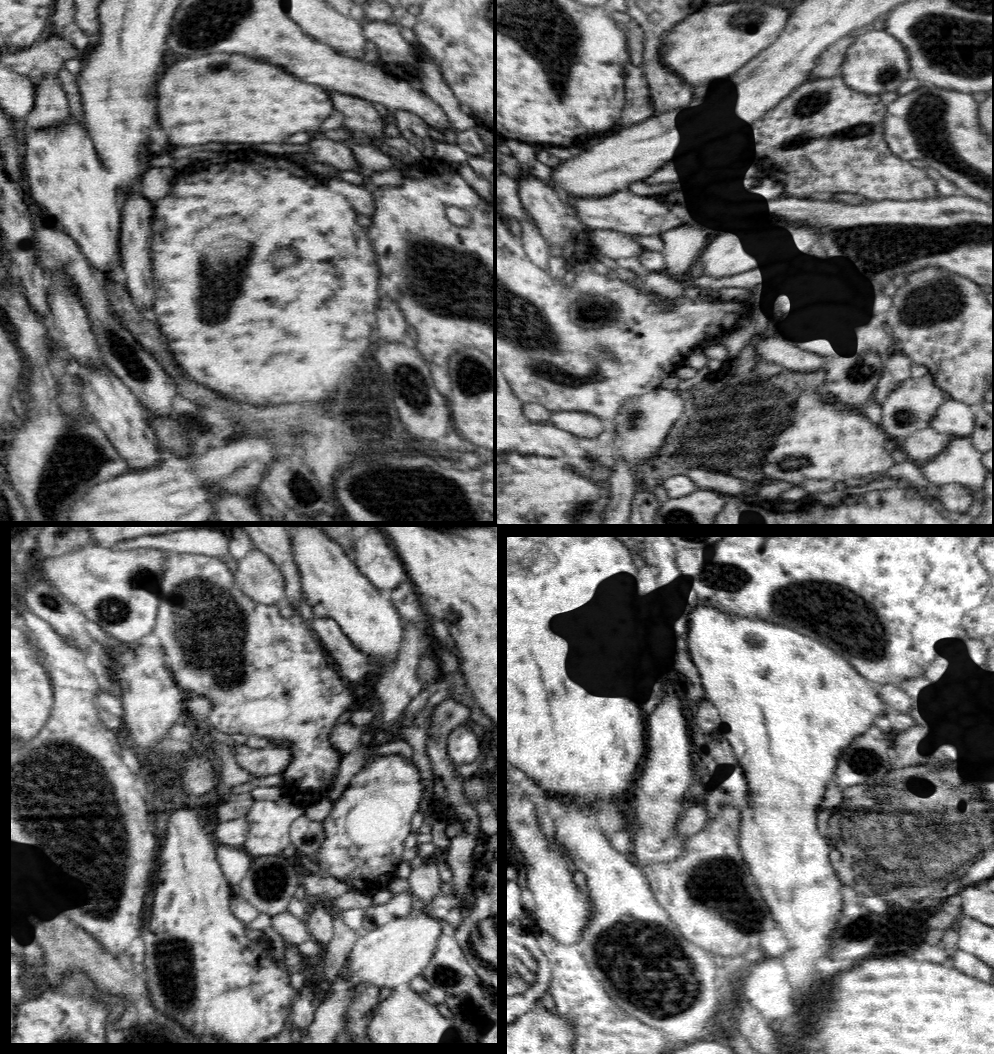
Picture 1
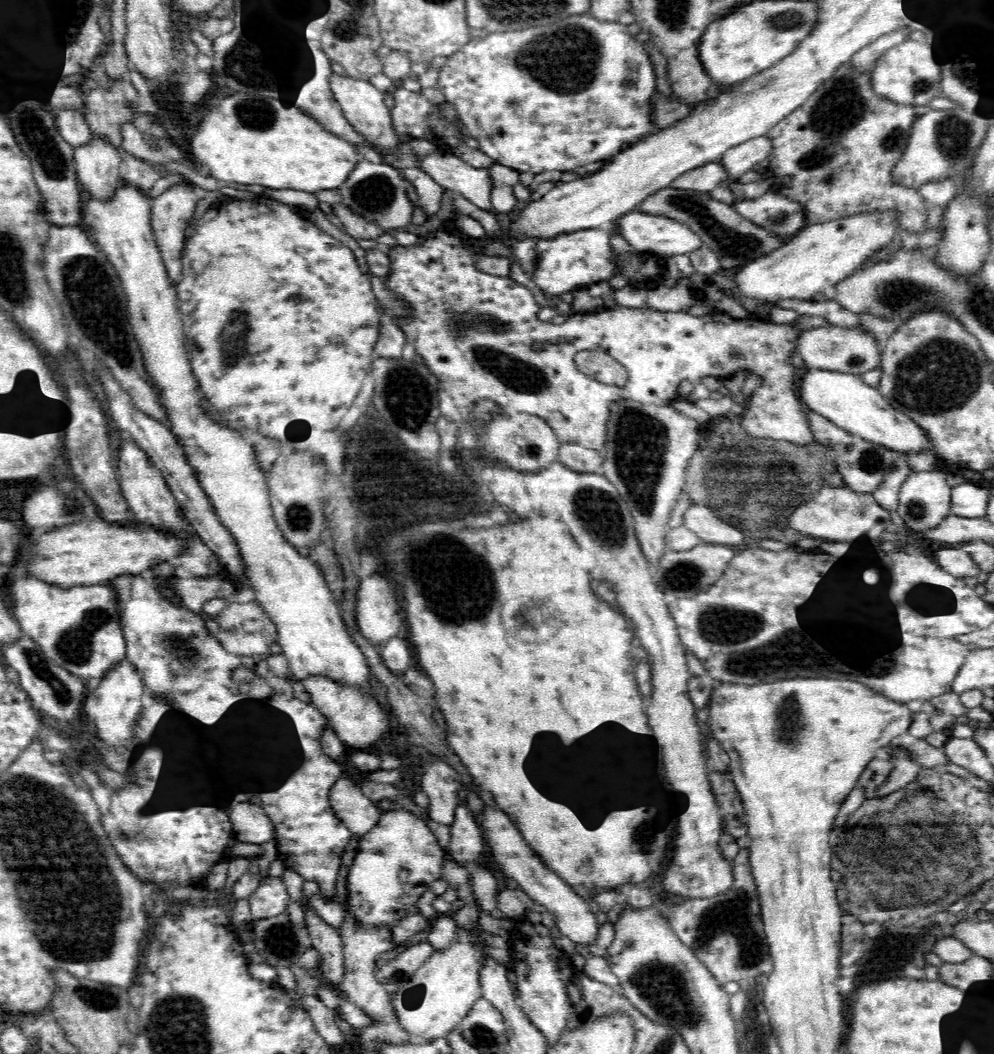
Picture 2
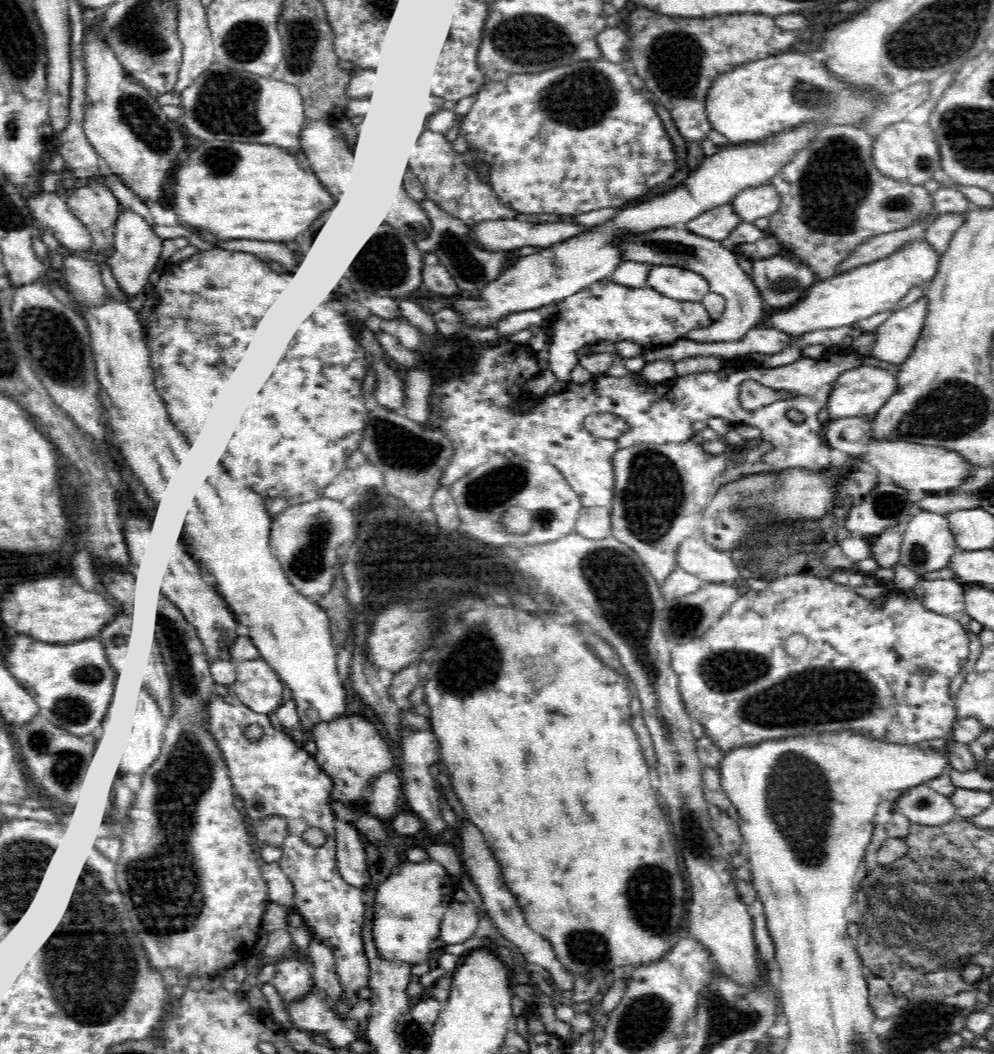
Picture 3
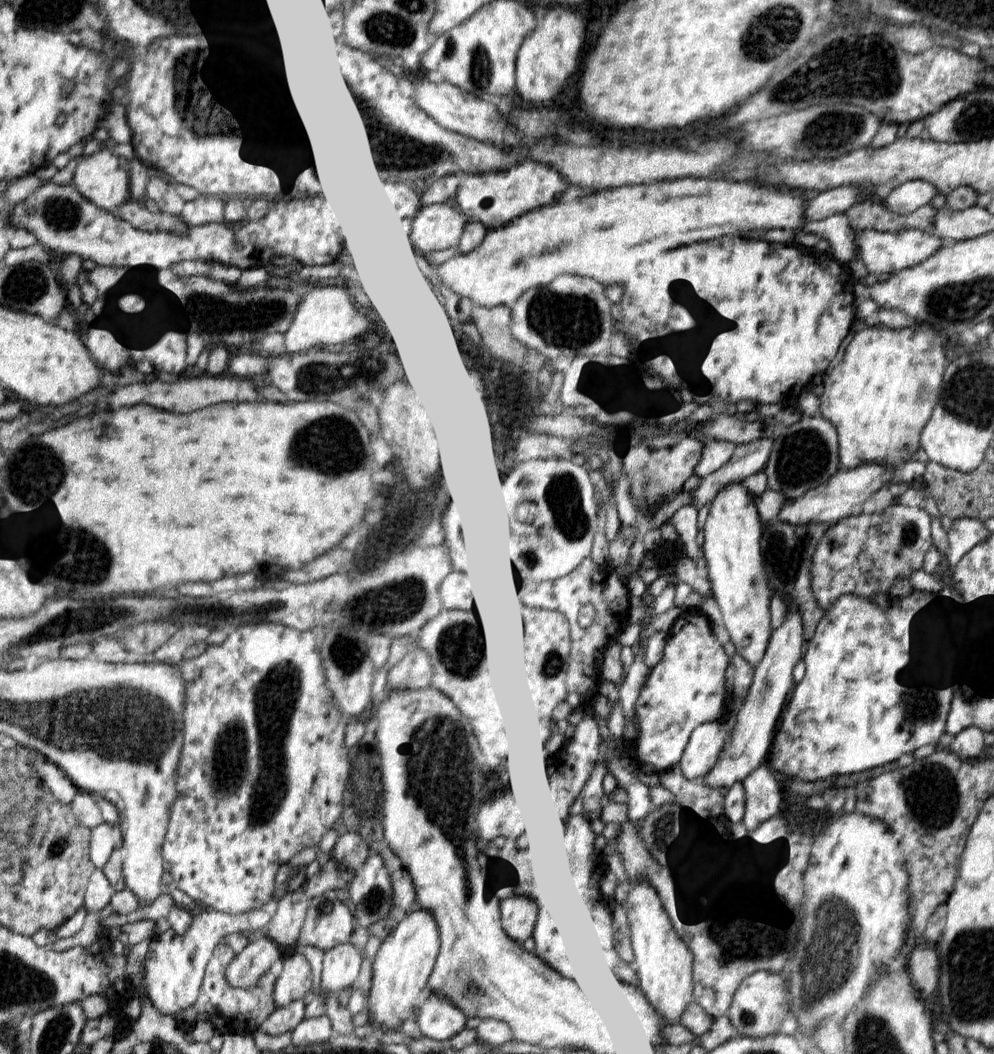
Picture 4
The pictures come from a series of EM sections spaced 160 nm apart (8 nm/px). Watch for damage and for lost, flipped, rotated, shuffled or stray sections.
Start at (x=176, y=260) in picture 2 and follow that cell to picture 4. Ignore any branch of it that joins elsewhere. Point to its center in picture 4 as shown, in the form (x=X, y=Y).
(x=890, y=253)

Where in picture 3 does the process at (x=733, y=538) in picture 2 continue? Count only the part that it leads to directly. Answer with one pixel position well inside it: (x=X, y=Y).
(x=693, y=555)

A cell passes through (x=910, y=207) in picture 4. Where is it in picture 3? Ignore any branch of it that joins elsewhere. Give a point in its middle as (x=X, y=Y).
(x=49, y=211)

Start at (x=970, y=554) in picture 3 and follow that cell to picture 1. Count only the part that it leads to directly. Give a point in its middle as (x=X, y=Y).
(x=925, y=445)

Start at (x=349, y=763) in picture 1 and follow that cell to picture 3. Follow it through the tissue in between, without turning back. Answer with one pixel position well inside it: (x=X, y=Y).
(x=351, y=862)

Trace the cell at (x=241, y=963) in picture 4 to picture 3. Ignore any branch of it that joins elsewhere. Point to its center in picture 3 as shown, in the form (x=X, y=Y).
(x=982, y=605)

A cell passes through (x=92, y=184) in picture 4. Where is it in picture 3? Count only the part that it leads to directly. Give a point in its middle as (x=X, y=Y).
(x=293, y=979)

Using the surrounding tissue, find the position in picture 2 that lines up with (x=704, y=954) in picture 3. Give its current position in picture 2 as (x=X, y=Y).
(x=698, y=899)

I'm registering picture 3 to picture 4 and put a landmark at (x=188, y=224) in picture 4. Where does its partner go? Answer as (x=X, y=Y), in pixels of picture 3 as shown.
(x=306, y=890)

